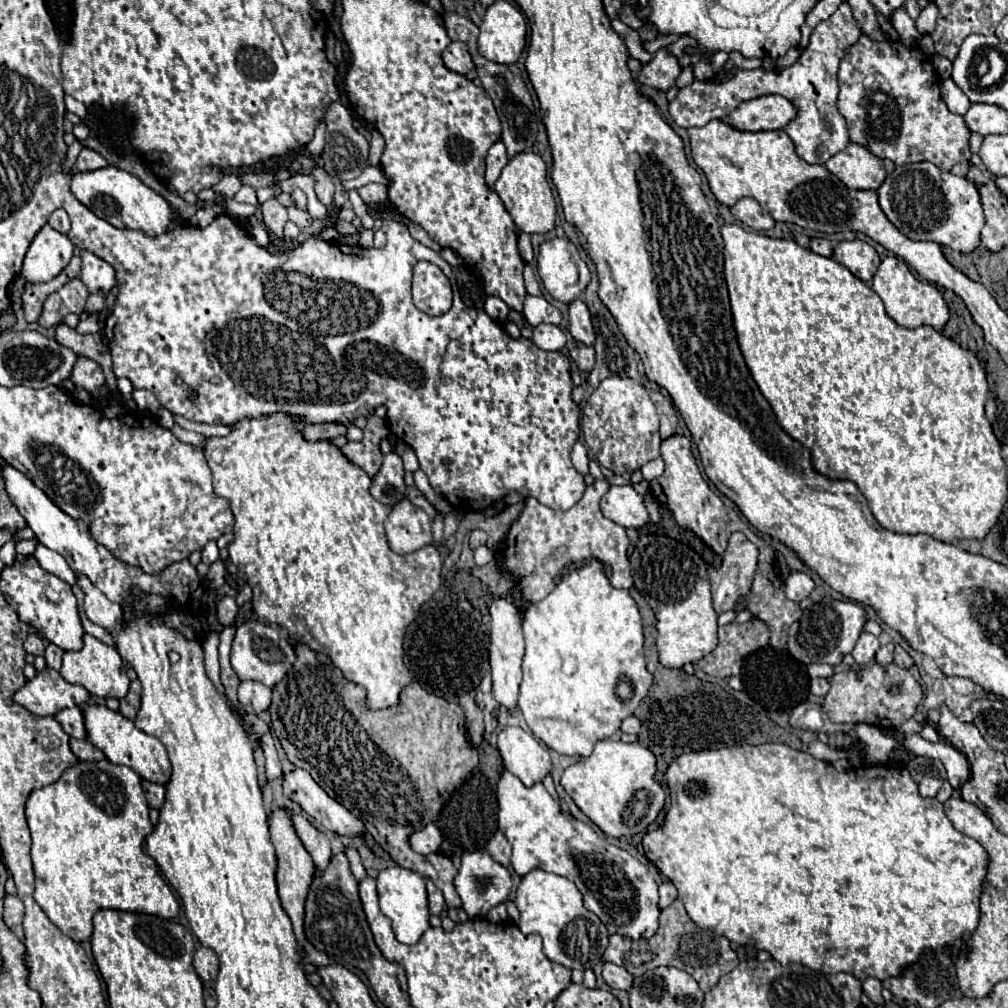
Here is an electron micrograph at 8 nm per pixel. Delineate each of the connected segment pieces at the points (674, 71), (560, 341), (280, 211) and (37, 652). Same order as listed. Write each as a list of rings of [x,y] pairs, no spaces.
[[[664,48],[658,50],[654,54],[654,58],[640,70],[638,74],[638,82],[642,86],[650,86],[654,90],[670,90],[676,82],[680,74],[680,66],[678,66],[678,60],[674,56],[670,56]]]
[[[540,324],[540,326],[536,326],[532,340],[534,340],[534,344],[540,350],[552,350],[552,352],[560,350],[566,344],[566,336],[554,324]]]
[[[270,198],[260,206],[260,210],[264,214],[264,224],[270,230],[270,234],[274,234],[278,238],[284,238],[284,226],[288,222],[286,208],[276,198]]]
[[[30,636],[30,638],[24,640],[24,648],[26,648],[26,652],[30,652],[30,654],[34,654],[34,656],[42,656],[46,644],[44,644],[44,640],[40,640],[40,638],[36,638],[36,636]]]

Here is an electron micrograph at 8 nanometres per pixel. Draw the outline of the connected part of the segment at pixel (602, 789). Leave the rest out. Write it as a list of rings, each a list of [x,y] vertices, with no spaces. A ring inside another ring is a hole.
[[[600,740],[594,752],[568,766],[560,784],[576,802],[576,806],[610,838],[646,832],[666,802],[664,788],[656,782],[656,758],[640,744],[624,744],[620,740]]]

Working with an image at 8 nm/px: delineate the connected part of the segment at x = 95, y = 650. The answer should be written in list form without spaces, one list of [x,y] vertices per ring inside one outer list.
[[[84,634],[84,648],[82,650],[64,654],[60,674],[70,684],[82,684],[92,696],[100,696],[100,698],[120,700],[120,698],[126,696],[128,686],[130,686],[130,678],[126,676],[124,662],[122,662],[120,654],[116,652],[116,648],[102,644],[98,638],[94,638],[90,634]]]

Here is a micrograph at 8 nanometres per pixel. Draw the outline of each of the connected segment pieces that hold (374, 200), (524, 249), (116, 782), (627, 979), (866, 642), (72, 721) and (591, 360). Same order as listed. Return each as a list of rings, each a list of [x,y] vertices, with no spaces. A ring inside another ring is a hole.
[[[370,183],[358,190],[362,200],[366,204],[384,204],[388,202],[388,186],[384,184]]]
[[[526,233],[518,234],[518,250],[520,250],[520,256],[524,258],[524,262],[532,262],[532,243],[531,236]]]
[[[102,760],[102,762],[78,762],[78,766],[68,768],[60,780],[52,786],[34,790],[26,802],[26,818],[28,818],[28,826],[30,826],[30,834],[32,834],[32,866],[34,866],[34,876],[36,876],[36,888],[34,888],[34,900],[40,904],[40,908],[46,912],[46,916],[64,932],[68,934],[72,940],[76,942],[86,942],[92,938],[92,918],[98,910],[124,910],[124,912],[138,912],[138,914],[152,914],[152,916],[160,916],[160,918],[176,918],[180,912],[180,902],[175,893],[168,888],[168,884],[164,882],[164,878],[160,876],[160,870],[156,866],[156,862],[144,854],[144,840],[146,836],[150,836],[150,832],[154,830],[150,818],[148,818],[148,802],[144,798],[144,790],[142,790],[142,780],[140,776],[126,768],[126,766],[116,766],[110,760]]]
[[[610,962],[604,964],[602,978],[614,990],[630,990],[630,986],[632,986],[632,974],[628,974],[626,968],[610,964]]]
[[[862,632],[854,650],[852,650],[852,656],[856,660],[856,664],[864,666],[864,664],[870,664],[874,662],[874,652],[878,652],[880,648],[880,642],[874,634],[868,634],[868,632]]]
[[[66,708],[66,710],[58,712],[54,718],[60,722],[60,726],[64,728],[64,732],[70,738],[84,740],[88,736],[86,726],[84,726],[84,714],[82,714],[80,708]]]
[[[578,346],[574,350],[574,354],[576,354],[576,366],[580,368],[580,372],[592,372],[592,368],[596,364],[594,348],[590,348],[590,346]]]

